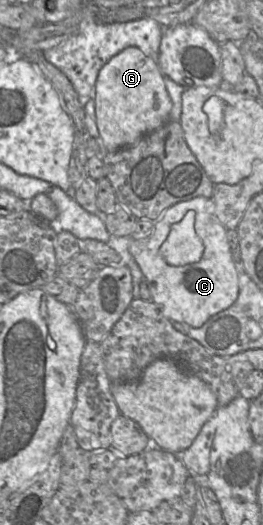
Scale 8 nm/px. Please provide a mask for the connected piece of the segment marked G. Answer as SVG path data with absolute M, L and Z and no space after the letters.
M127 47L99 71L95 84L94 109L104 151L114 152L135 144L143 136L170 120L172 101L156 60L137 47Z

